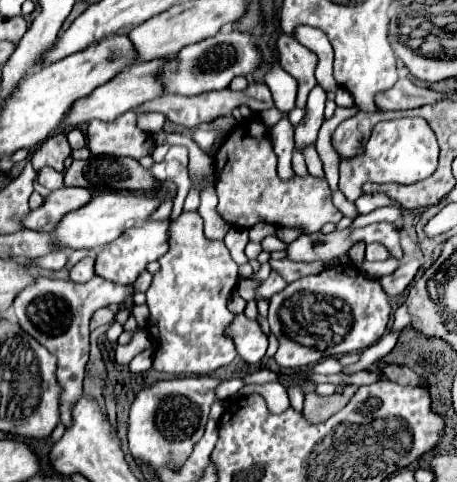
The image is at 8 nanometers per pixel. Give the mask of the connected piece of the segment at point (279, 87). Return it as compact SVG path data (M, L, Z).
M277 63L265 77L267 87L271 89L271 95L275 99L275 107L283 113L291 111L295 107L295 97L297 97L297 81L285 73Z

